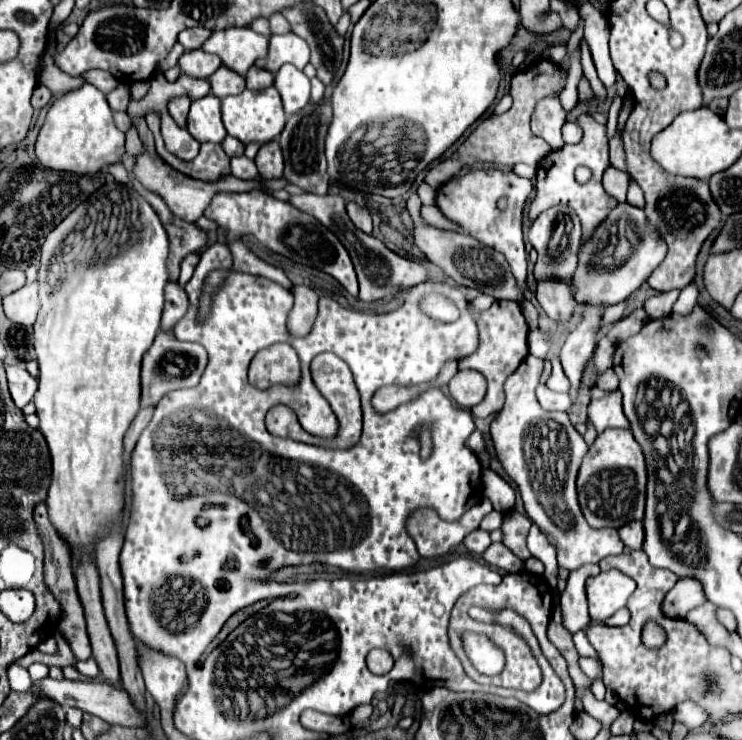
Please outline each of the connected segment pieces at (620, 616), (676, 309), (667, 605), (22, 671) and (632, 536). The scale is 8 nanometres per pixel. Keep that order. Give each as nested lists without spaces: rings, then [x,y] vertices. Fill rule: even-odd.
[[[623,607],[621,611],[617,611],[613,617],[609,617],[607,621],[605,621],[605,625],[608,626],[623,626],[629,623],[629,617],[631,617],[631,613],[629,613],[629,609],[627,607]]]
[[[691,283],[685,289],[681,289],[681,295],[675,301],[675,305],[673,305],[673,313],[687,315],[687,313],[691,313],[691,309],[695,307],[695,303],[697,303],[697,287]]]
[[[681,577],[663,601],[663,613],[669,617],[687,617],[687,613],[707,603],[703,585],[695,577]]]
[[[11,665],[9,667],[9,683],[11,683],[11,689],[13,691],[29,691],[29,687],[31,687],[31,677],[29,677],[29,673],[27,673],[27,669],[25,667],[21,667],[21,665]]]
[[[631,521],[631,525],[623,525],[621,529],[619,529],[619,537],[623,539],[623,543],[625,543],[625,547],[627,549],[641,549],[641,545],[643,545],[643,537],[645,537],[645,531],[643,531],[643,525],[641,525],[641,521],[637,523],[633,523]]]

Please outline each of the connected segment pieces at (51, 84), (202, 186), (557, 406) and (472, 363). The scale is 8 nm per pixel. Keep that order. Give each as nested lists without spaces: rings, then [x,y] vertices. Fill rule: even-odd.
[[[43,57],[43,63],[41,63],[41,73],[39,73],[39,81],[51,89],[51,93],[69,93],[77,87],[81,87],[85,83],[85,79],[75,79],[67,73],[63,73],[61,69],[55,67],[53,59],[51,57]]]
[[[143,119],[137,121],[137,131],[139,131],[139,139],[141,139],[141,143],[143,143],[143,153],[135,157],[135,179],[137,179],[145,189],[151,189],[153,193],[159,193],[159,195],[167,201],[169,209],[171,209],[179,219],[183,219],[183,221],[197,221],[197,219],[203,215],[205,207],[211,203],[215,191],[233,191],[233,193],[255,191],[255,189],[257,189],[257,191],[267,191],[267,189],[259,183],[259,179],[245,181],[245,179],[239,179],[239,177],[229,175],[229,177],[223,177],[223,179],[217,181],[217,183],[203,183],[203,181],[191,179],[191,177],[187,177],[187,175],[183,175],[183,173],[177,173],[173,167],[169,167],[169,165],[157,155],[155,145],[153,145],[153,133],[149,131],[149,127],[147,127],[147,123],[145,123]]]
[[[545,385],[537,387],[537,399],[545,411],[567,411],[569,409],[569,405],[565,405],[567,397],[561,393],[549,391]]]
[[[495,301],[487,311],[481,311],[477,315],[477,325],[479,325],[479,349],[459,361],[459,369],[475,369],[487,379],[487,395],[481,403],[471,407],[471,413],[475,417],[489,417],[499,413],[505,403],[505,393],[503,393],[503,383],[505,379],[519,367],[519,363],[529,355],[529,345],[527,345],[527,335],[529,327],[525,323],[525,317],[521,313],[521,307],[517,301]]]

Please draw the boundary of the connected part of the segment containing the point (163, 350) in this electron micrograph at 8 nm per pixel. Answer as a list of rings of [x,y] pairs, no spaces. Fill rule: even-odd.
[[[159,331],[153,345],[145,351],[143,355],[143,369],[141,369],[141,383],[143,383],[143,391],[141,391],[141,407],[149,407],[149,405],[157,405],[159,399],[173,391],[173,389],[181,389],[181,387],[195,387],[205,371],[207,365],[207,351],[199,345],[199,343],[189,343],[189,341],[179,341],[173,331],[171,333],[163,333]]]

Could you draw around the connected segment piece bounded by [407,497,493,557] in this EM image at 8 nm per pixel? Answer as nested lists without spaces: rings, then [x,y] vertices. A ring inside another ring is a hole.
[[[483,497],[474,507],[467,509],[459,521],[453,523],[441,521],[433,509],[419,509],[408,518],[407,532],[415,541],[421,557],[444,556],[471,531],[475,531],[491,509],[491,501]]]

